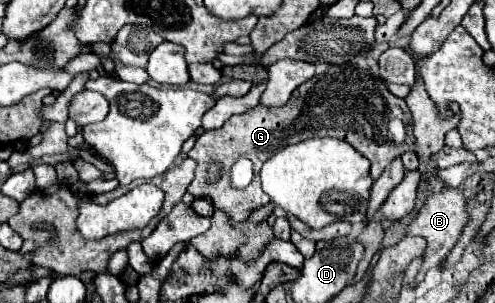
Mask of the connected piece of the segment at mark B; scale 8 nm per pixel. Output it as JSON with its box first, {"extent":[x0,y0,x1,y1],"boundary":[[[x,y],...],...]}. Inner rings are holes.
{"extent":[405,188,469,286],"boundary":[[[457,188],[441,190],[441,192],[427,198],[423,208],[417,212],[417,218],[411,220],[411,224],[405,228],[405,236],[421,236],[421,238],[427,240],[427,248],[425,248],[425,254],[423,254],[423,274],[419,274],[419,278],[415,280],[417,286],[423,282],[425,272],[429,268],[437,266],[447,256],[447,252],[455,246],[455,242],[461,234],[461,228],[467,224],[467,220],[469,220],[467,200],[463,198],[463,194]]]}

